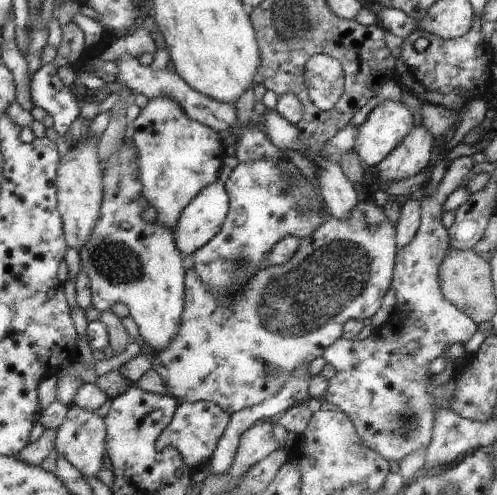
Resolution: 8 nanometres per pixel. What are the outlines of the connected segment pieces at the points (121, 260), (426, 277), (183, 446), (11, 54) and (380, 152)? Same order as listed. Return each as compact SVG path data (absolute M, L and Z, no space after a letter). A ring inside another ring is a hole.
M124 145L118 154L103 162L106 198L102 218L91 242L80 254L84 270L92 278L94 307L104 313L115 304L126 304L147 346L159 354L172 348L184 326L187 272L185 256L178 249L174 230L144 218L149 201L140 180L139 157L135 145Z
M460 156L453 160L444 174L444 178L437 186L437 190L430 196L419 197L421 218L416 236L408 246L397 250L395 268L391 286L396 290L396 307L389 319L380 327L373 330L365 340L349 340L340 337L332 346L324 350L323 358L327 364L336 370L336 376L330 379L330 385L322 400L338 407L350 418L358 438L366 448L380 454L386 462L397 461L412 452L429 446L433 435L434 420L436 420L436 406L449 408L454 400L456 378L450 376L444 384L438 384L436 374L430 372L430 364L436 358L442 357L448 345L460 344L464 346L479 328L468 319L452 302L448 302L440 290L440 264L449 252L449 235L442 225L444 202L452 192L465 184L467 175L472 170L475 161L472 157Z
M186 402L180 406L174 422L168 426L164 435L160 436L156 446L159 452L163 452L166 448L176 448L182 454L186 464L195 470L199 464L212 458L218 440L222 438L230 420L231 416L212 402Z
M12 6L12 20L10 24L6 24L3 29L4 48L2 48L1 60L2 64L7 65L12 72L15 73L16 82L18 82L18 101L26 110L34 110L36 108L33 102L33 84L32 72L28 66L26 55L22 54L18 48L18 40L16 40L16 20Z
M384 100L376 104L358 127L354 153L368 166L377 166L408 138L414 118L400 101Z

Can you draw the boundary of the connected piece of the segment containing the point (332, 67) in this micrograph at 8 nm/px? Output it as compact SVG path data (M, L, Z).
M312 56L304 64L304 84L312 104L320 111L331 110L344 92L343 67L330 56Z

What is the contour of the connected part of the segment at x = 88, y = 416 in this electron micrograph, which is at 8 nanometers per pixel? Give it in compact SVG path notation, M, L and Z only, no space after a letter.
M74 405L68 416L68 422L58 432L56 452L66 454L68 460L76 466L84 475L98 478L98 474L105 469L104 461L108 458L108 418L97 413L98 410L86 410Z

